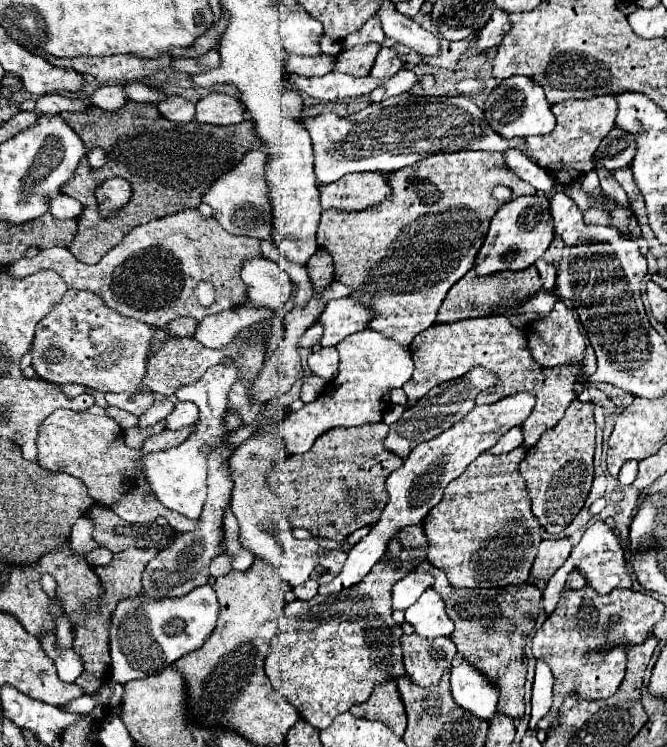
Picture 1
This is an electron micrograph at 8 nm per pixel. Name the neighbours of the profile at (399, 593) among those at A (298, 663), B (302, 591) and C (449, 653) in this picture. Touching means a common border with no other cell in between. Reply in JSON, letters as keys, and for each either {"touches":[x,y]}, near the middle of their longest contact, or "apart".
{"A":{"touches":[391,590]},"B":"apart","C":"apart"}

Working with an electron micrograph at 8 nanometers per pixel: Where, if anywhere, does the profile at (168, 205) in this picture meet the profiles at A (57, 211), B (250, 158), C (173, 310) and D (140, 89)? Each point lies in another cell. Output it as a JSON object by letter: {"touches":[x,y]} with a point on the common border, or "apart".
{"A":{"touches":[78,200]},"B":{"touches":[227,170]},"C":{"touches":[125,234]},"D":{"touches":[141,102]}}

